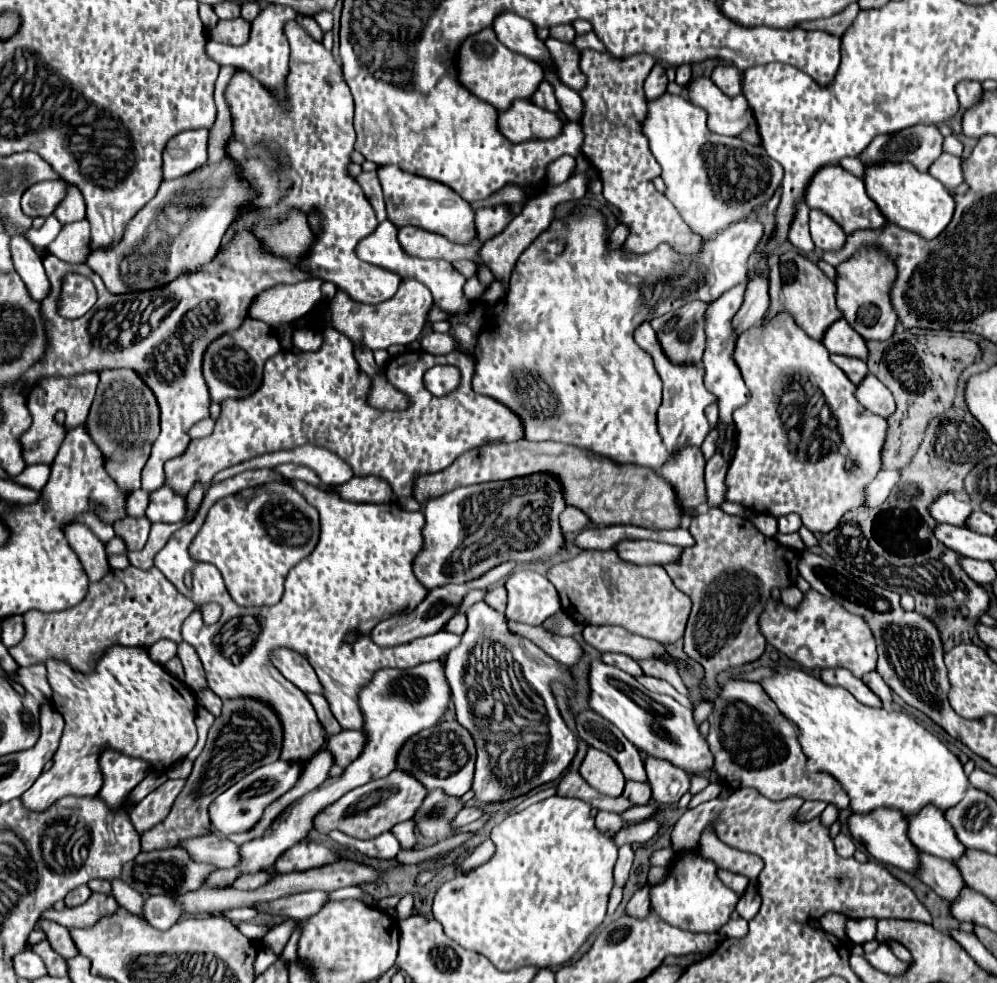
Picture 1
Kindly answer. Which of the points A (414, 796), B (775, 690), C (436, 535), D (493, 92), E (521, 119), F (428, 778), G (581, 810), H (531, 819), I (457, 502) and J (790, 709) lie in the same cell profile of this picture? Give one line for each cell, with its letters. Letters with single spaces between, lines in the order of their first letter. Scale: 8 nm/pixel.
A
B J
C I
D
E
F
G H

